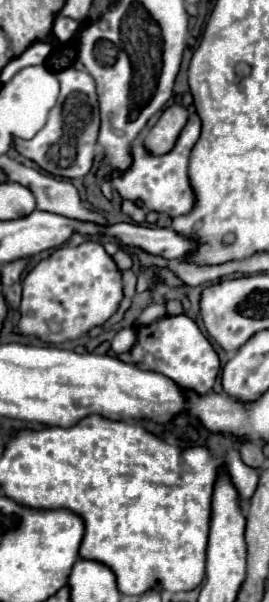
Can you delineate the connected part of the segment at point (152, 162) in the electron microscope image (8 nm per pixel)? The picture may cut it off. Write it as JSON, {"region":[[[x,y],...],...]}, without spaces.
{"region":[[[190,114],[188,124],[182,128],[174,148],[162,156],[154,156],[146,150],[144,144],[134,144],[130,154],[132,154],[132,164],[126,170],[116,170],[112,172],[112,186],[118,190],[118,194],[126,200],[142,200],[148,210],[162,212],[168,216],[184,216],[190,214],[196,206],[196,194],[190,186],[188,178],[188,156],[192,146],[196,144],[200,136],[200,118],[198,114]]]}

